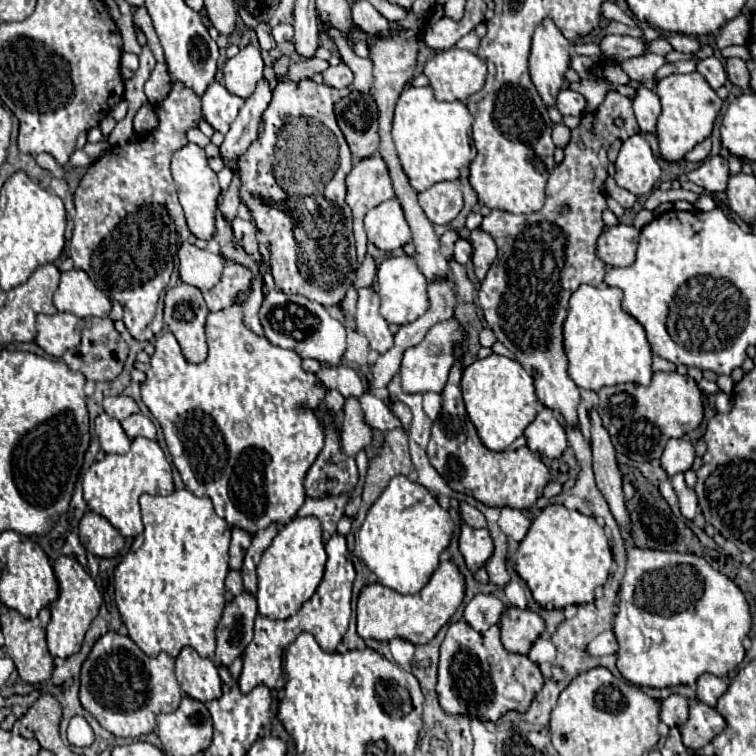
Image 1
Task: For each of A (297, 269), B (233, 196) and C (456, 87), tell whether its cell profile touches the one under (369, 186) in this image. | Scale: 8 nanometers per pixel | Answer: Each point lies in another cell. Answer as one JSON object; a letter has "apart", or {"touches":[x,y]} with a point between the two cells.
{"A":{"touches":[352,215]},"B":"apart","C":"apart"}

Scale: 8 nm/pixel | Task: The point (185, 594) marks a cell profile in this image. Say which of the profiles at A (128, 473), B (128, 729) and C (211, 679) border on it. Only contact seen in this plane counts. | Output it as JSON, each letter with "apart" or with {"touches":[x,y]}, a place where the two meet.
{"A":{"touches":[140,507]},"B":{"touches":[145,653]},"C":{"touches":[195,651]}}

